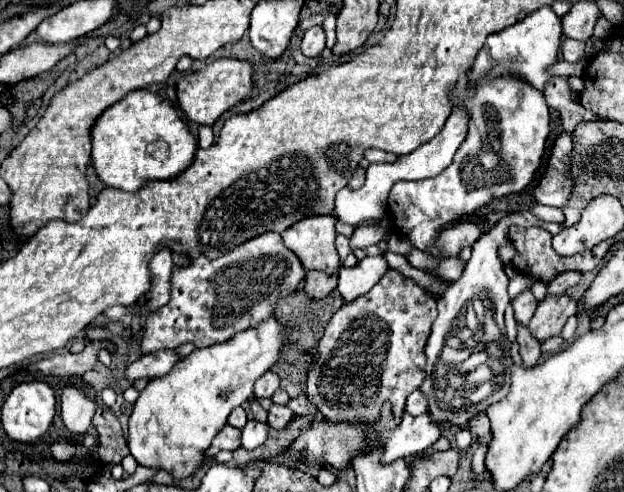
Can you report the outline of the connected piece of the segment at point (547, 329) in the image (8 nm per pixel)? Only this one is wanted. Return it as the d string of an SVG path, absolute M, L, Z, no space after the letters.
M547 294L539 306L537 312L529 324L529 330L535 340L543 342L551 336L559 336L563 330L563 324L567 322L569 316L577 314L577 302L563 296L551 296Z

